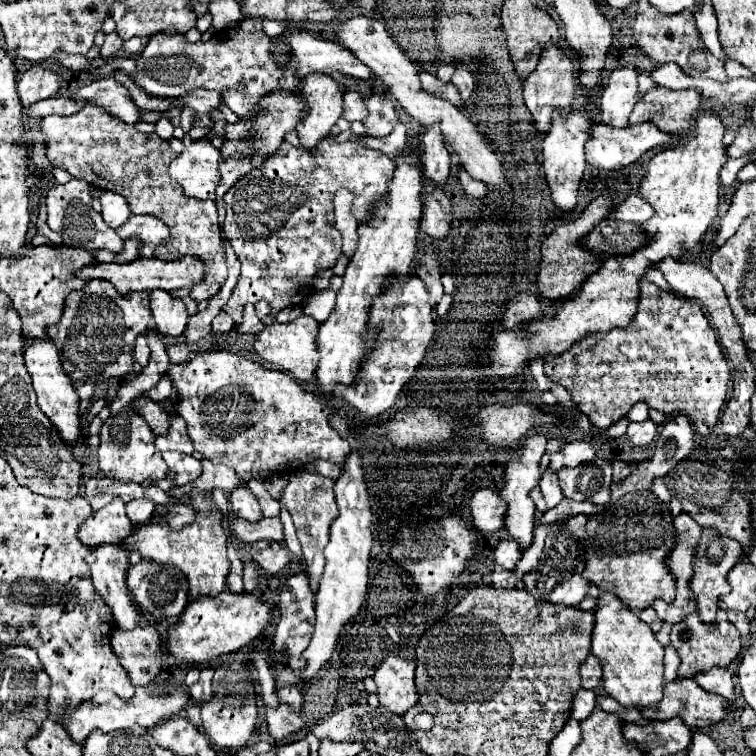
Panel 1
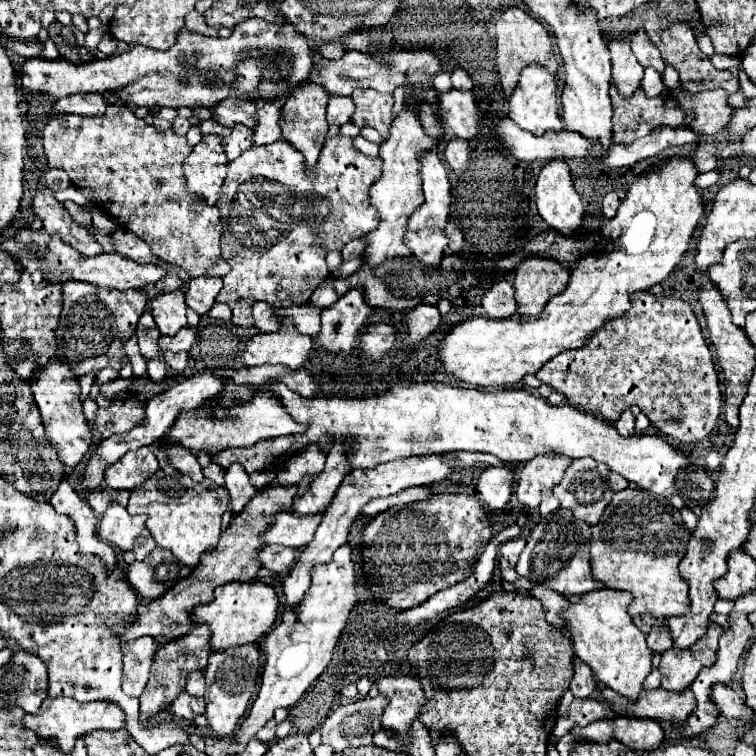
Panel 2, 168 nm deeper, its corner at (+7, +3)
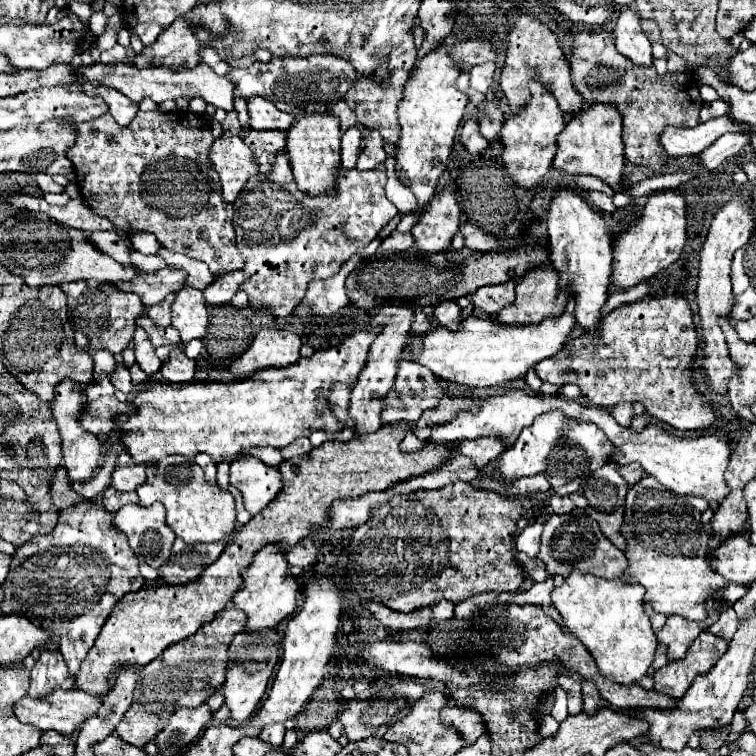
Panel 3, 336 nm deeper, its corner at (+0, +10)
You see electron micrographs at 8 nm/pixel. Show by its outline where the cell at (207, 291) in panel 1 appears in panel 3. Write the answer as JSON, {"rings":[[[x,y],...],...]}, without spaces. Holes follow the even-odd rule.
{"rings":[[[236,270],[236,272],[228,272],[224,276],[220,276],[214,284],[210,284],[204,290],[204,298],[208,304],[228,304],[232,300],[232,296],[238,292],[240,284],[246,282],[250,276],[244,270]]]}

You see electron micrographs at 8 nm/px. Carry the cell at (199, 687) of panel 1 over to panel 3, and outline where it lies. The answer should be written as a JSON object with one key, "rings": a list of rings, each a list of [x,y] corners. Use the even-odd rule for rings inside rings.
{"rings":[[[202,704],[198,708],[178,708],[172,716],[168,726],[156,736],[156,746],[160,752],[164,752],[166,746],[190,746],[208,726],[212,720],[212,712],[208,704]]]}

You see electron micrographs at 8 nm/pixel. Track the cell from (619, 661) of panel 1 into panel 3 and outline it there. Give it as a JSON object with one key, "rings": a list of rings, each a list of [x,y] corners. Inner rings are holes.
{"rings":[[[572,572],[562,586],[552,590],[552,604],[560,612],[564,626],[586,646],[600,674],[608,680],[632,684],[652,666],[658,640],[644,612],[644,588],[640,584]]]}

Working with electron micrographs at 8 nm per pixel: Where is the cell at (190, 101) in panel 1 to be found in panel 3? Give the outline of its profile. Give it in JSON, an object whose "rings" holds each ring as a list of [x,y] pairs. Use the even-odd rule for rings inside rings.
{"rings":[[[256,96],[248,100],[250,122],[256,130],[282,130],[286,132],[294,124],[294,116],[278,110],[268,98]]]}

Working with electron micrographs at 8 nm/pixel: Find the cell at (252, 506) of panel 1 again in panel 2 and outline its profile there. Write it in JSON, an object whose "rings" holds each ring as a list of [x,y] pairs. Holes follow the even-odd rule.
{"rings":[[[233,463],[225,471],[225,489],[227,489],[229,499],[231,499],[231,511],[233,511],[233,515],[241,513],[245,509],[245,505],[249,503],[249,499],[253,499],[253,495],[255,495],[255,487],[251,485],[249,475],[237,463]]]}

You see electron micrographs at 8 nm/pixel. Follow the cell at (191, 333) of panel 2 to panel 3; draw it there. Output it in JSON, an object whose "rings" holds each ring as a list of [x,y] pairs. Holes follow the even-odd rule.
{"rings":[[[144,314],[144,316],[138,316],[136,318],[136,326],[142,326],[148,334],[150,334],[150,340],[154,346],[164,345],[182,345],[178,331],[173,326],[167,326],[165,328],[158,326],[158,324],[152,324],[152,320],[148,322],[150,318]]]}

